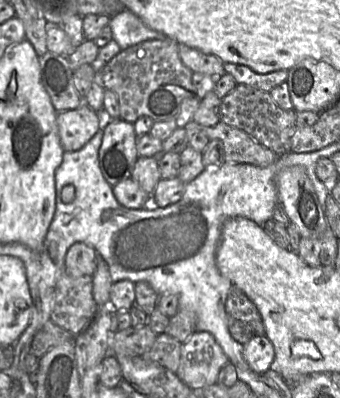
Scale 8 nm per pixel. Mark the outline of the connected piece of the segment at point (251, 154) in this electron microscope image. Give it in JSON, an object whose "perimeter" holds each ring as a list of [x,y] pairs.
{"perimeter":[[[192,120],[184,126],[184,129],[188,133],[188,141],[195,132],[205,133],[210,140],[220,140],[224,146],[226,163],[247,163],[267,167],[279,159],[279,155],[258,143],[244,131],[221,121],[208,127]]]}

